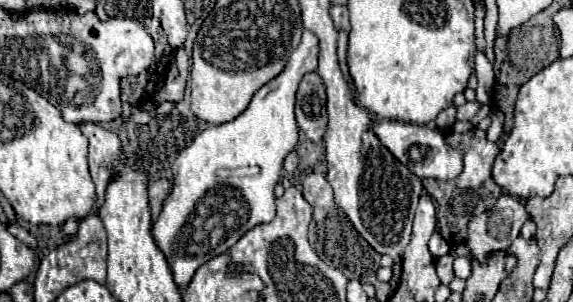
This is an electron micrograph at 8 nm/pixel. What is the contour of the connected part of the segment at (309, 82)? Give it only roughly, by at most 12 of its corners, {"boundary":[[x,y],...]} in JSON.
{"boundary":[[316,71],[302,77],[296,121],[320,143],[326,131],[326,89]]}

